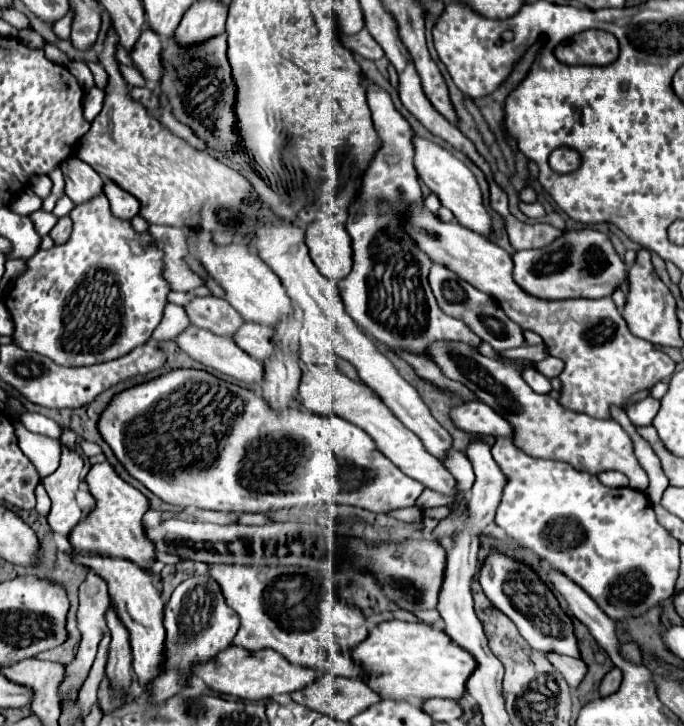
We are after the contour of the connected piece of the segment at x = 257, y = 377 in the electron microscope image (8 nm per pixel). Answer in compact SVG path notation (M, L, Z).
M188 326L184 332L180 332L174 338L174 342L182 352L186 352L190 358L194 358L196 362L200 362L206 368L218 370L220 374L226 374L240 382L248 382L248 384L262 382L262 362L252 360L244 350L238 350L238 346L234 346L234 342L230 338L222 338L218 334L212 334L210 330L202 330L198 326Z

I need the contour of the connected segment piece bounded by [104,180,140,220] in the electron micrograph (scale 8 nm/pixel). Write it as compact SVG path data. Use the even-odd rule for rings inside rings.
M106 180L104 194L110 200L110 210L116 218L130 220L138 214L138 208L140 208L138 200L132 194L126 194L126 190L118 190L118 186L114 186L114 182Z

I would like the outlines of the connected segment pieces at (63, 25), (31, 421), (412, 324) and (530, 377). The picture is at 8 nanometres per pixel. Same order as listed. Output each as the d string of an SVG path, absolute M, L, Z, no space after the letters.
M68 12L68 14L66 14L66 18L58 20L58 22L52 26L54 36L56 36L56 38L60 38L60 40L66 40L66 38L70 36L70 24L72 24L72 12Z
M26 412L20 416L20 419L31 432L55 439L59 439L61 436L61 427L52 419L42 416L42 414Z
M372 80L368 86L368 104L382 146L360 182L358 198L348 208L346 230L352 238L354 268L346 280L338 282L346 312L362 330L370 332L388 348L406 348L422 356L426 356L424 348L434 340L460 340L478 348L480 338L462 320L438 308L428 284L428 272L434 262L406 234L408 212L422 206L422 192L412 162L414 132L394 108L390 94Z
M526 368L522 376L524 376L526 384L528 384L528 386L530 386L534 392L538 392L538 394L548 394L548 392L552 390L550 380L548 380L546 376L542 376L540 372L536 372L534 368Z

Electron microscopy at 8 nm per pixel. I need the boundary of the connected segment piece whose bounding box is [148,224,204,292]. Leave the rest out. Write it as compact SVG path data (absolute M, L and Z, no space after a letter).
M148 226L148 234L154 238L158 248L162 250L162 262L164 270L162 276L170 284L172 290L192 290L196 286L202 286L202 278L198 278L184 262L186 256L186 234L180 228L174 226Z

